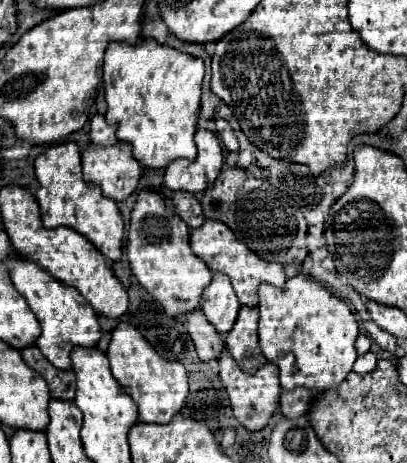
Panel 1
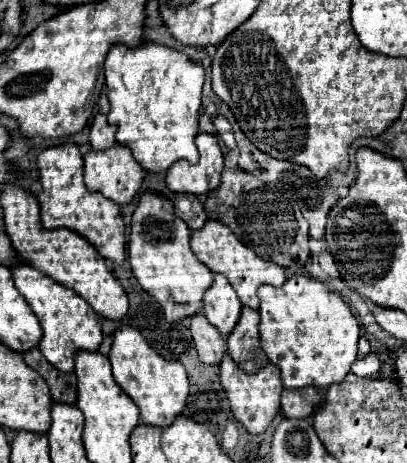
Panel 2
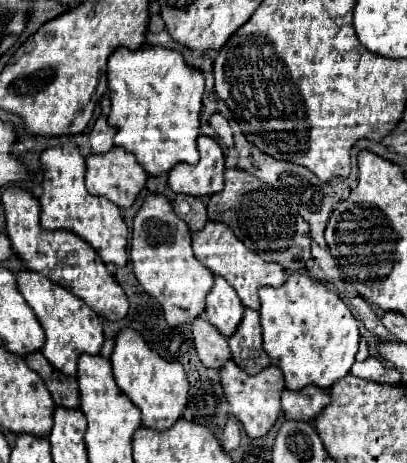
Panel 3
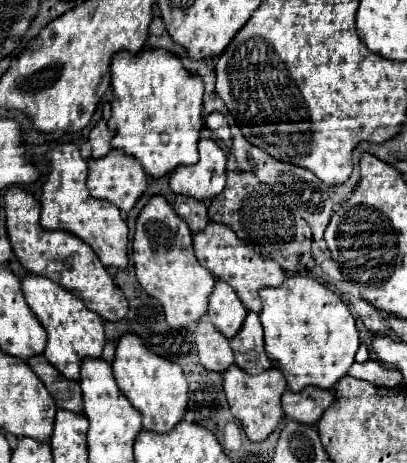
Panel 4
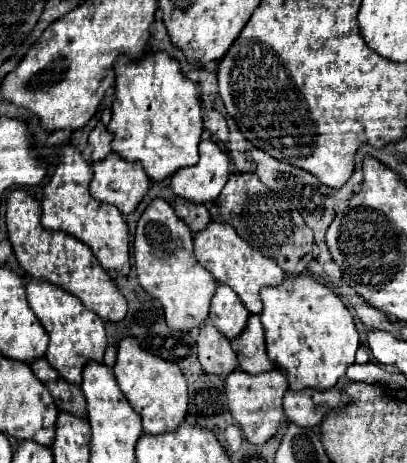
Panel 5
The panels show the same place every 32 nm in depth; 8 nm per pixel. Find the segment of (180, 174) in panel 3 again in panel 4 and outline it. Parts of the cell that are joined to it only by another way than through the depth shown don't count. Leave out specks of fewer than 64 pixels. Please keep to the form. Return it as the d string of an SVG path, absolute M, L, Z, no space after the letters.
M200 140L200 160L194 166L178 166L170 174L174 194L196 200L212 200L226 184L226 154L214 140Z

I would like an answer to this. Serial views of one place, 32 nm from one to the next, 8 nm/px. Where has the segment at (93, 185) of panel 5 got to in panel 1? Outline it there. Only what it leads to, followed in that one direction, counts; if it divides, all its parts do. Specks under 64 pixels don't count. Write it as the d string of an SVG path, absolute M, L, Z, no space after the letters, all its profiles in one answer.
M126 142L106 148L90 144L82 154L82 172L86 184L96 184L104 196L116 202L130 198L142 178L142 166Z

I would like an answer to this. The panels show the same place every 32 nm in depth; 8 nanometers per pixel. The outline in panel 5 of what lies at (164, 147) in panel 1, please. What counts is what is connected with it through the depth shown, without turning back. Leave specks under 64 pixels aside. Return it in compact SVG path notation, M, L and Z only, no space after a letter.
M164 52L146 54L140 62L128 62L126 58L120 58L116 64L116 100L112 104L112 120L108 130L112 130L114 136L112 150L128 162L140 162L150 180L160 182L180 168L198 164L198 144L204 130L200 88L196 82L186 80L180 74L180 64Z

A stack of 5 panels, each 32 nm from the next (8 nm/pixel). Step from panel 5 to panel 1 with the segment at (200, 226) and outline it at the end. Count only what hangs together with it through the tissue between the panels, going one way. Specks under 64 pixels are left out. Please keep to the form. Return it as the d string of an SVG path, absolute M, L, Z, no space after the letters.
M174 192L172 196L176 214L190 226L190 228L200 228L204 224L204 214L202 214L202 206L196 194L190 192Z

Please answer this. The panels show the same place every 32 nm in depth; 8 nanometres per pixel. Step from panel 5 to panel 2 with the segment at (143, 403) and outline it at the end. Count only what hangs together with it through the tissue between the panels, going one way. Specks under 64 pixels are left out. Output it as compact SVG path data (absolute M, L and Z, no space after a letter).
M122 326L114 332L114 342L108 358L112 364L114 380L140 408L142 424L166 428L174 422L176 416L182 414L188 398L188 378L184 366L180 362L168 362L158 356L142 338L142 334L136 332L136 328Z

